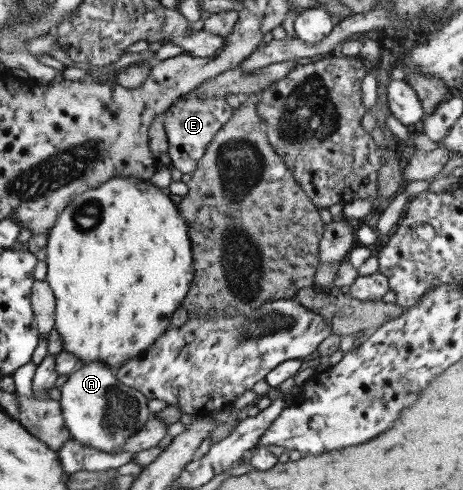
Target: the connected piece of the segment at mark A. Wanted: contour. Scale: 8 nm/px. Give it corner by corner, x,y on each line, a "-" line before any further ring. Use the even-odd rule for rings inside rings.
98,361
80,364
66,377
59,391
57,401
61,417
71,438
105,453
119,452
123,442
152,418
152,413
146,407
146,402
150,398
121,384
112,368

